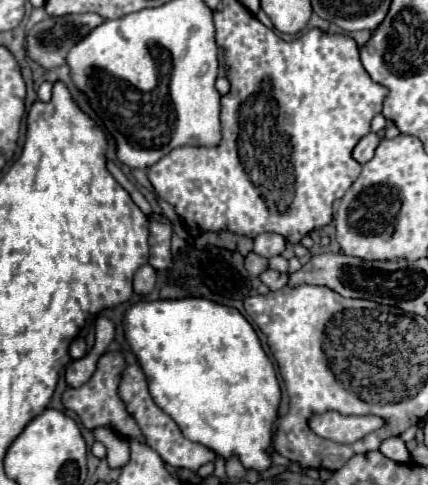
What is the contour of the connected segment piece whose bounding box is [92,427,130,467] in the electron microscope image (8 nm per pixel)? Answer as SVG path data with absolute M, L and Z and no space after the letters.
M98 427L98 429L92 431L92 435L94 435L96 441L100 441L100 443L106 447L106 451L108 451L106 459L108 459L110 467L122 467L122 465L128 463L130 449L128 449L126 437L118 435L118 433L116 433L114 429L110 429L110 427Z

